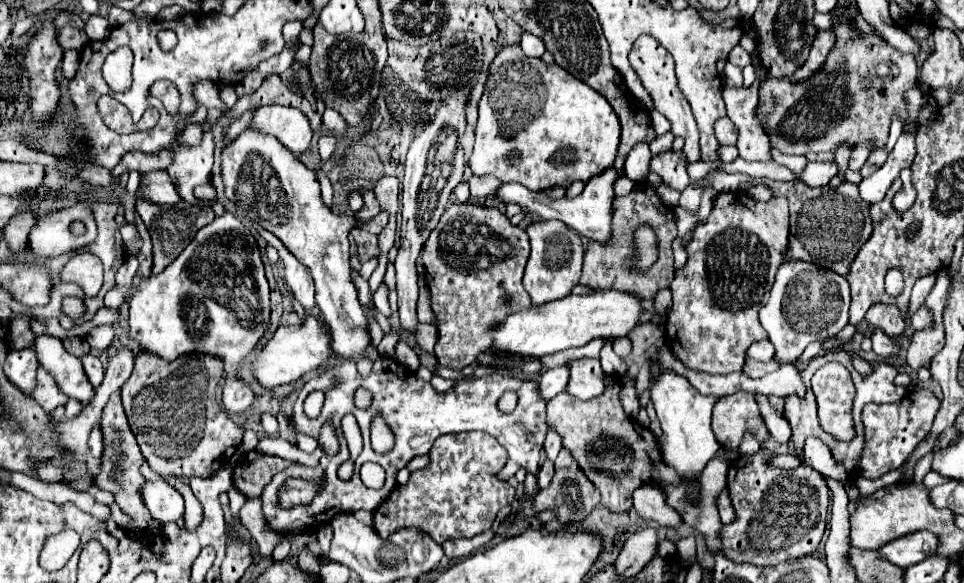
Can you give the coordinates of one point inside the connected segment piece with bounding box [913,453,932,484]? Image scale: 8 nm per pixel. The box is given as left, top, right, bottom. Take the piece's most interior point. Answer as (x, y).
(923, 467)

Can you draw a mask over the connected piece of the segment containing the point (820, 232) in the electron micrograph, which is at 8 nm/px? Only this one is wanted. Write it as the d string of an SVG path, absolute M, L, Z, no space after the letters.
M768 178L753 179L752 185L770 187L774 197L786 197L790 201L788 259L808 261L836 271L838 275L848 275L848 265L872 235L872 219L868 213L870 205L860 199L858 185L842 183L838 187L808 187L798 181L774 181Z

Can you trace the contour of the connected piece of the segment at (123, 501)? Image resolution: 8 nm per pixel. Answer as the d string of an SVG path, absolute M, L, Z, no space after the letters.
M120 391L108 399L104 411L102 411L102 431L104 431L104 455L102 455L102 469L100 475L96 477L96 487L110 491L116 497L118 507L126 515L142 517L148 515L148 509L144 507L144 501L140 497L140 485L144 483L144 477L140 475L140 465L144 463L144 457L140 453L140 447L128 427L128 419L124 415L124 407L120 401Z

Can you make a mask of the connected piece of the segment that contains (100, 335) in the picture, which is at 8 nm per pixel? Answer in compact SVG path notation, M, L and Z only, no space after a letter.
M101 325L94 327L86 337L84 337L92 349L105 350L112 344L114 339L114 329L111 325Z

